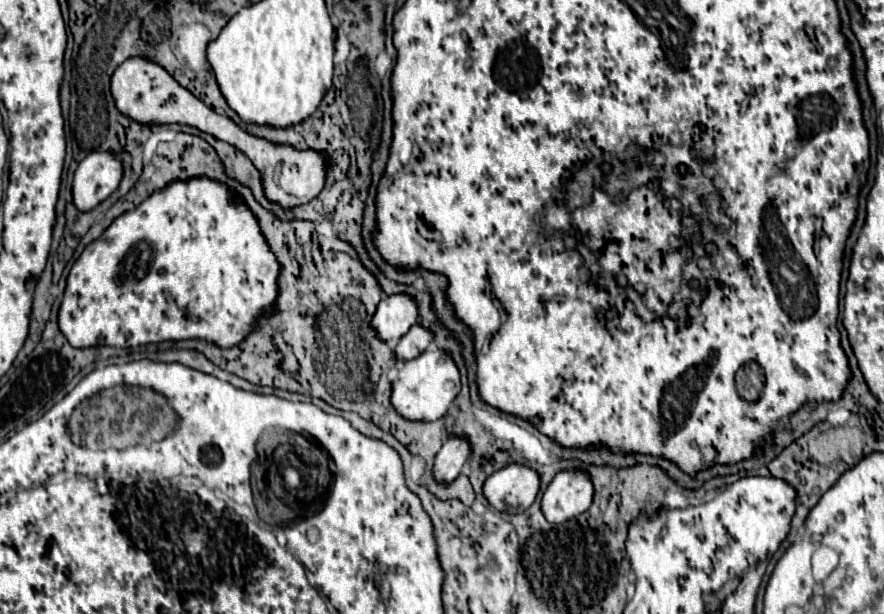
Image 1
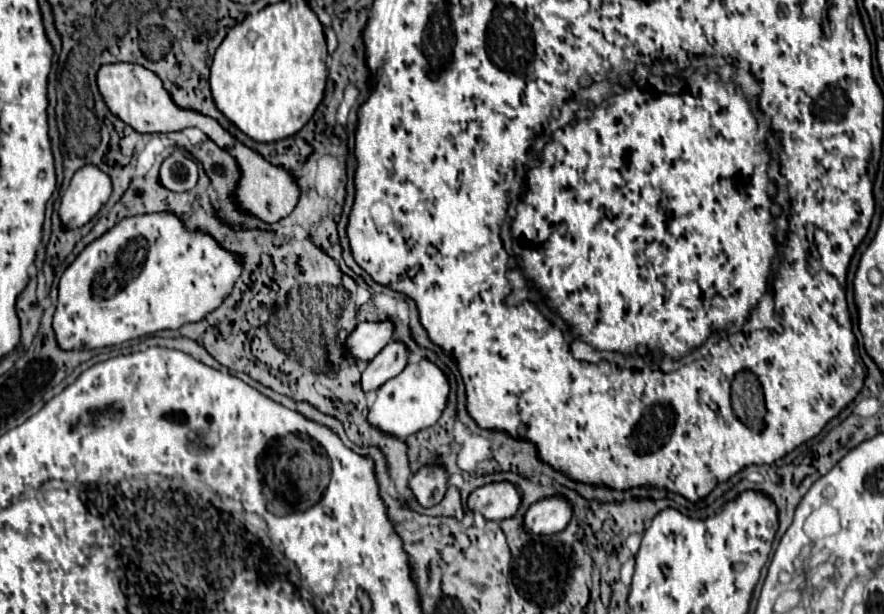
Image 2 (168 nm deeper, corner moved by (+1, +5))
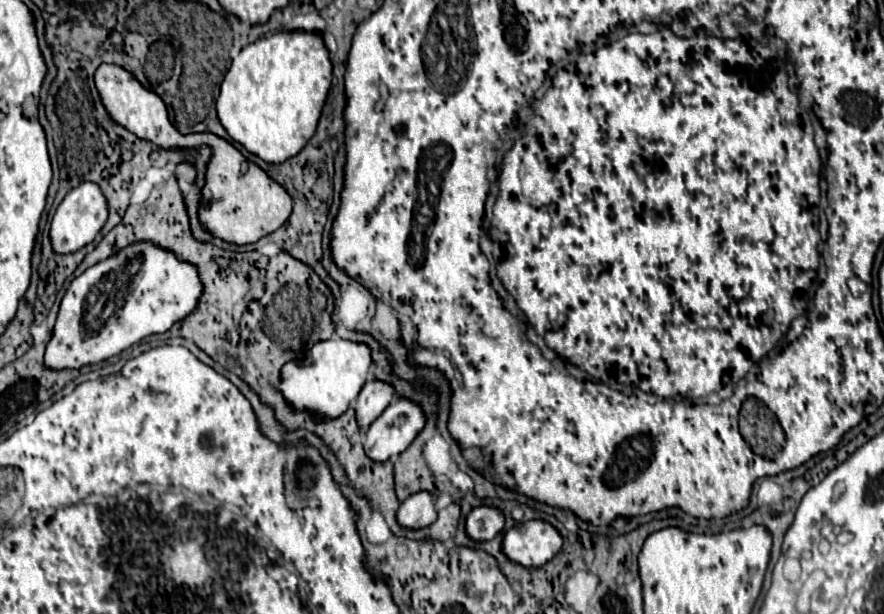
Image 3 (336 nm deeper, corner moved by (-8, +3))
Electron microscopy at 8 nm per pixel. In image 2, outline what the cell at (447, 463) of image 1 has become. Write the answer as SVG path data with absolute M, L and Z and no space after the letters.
M443 464L423 466L411 476L409 486L421 506L433 506L443 500L447 492L447 480L449 480L449 474Z

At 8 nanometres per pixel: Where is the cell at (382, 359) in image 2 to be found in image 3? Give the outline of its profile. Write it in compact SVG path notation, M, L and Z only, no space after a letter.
M374 378L364 384L354 404L360 432L368 430L368 426L384 412L384 408L390 404L392 398L394 398L394 388L390 384Z

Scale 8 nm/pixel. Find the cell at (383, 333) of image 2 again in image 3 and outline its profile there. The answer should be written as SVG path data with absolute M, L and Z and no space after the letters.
M332 336L328 340L316 342L300 360L288 360L280 368L278 390L294 410L312 412L316 424L330 422L340 418L356 400L360 388L368 378L370 366L372 358L366 344L356 344Z

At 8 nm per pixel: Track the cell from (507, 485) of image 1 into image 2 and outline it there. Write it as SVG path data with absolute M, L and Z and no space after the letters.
M491 482L469 496L469 508L481 512L487 520L505 520L515 516L521 506L521 492L511 482Z

